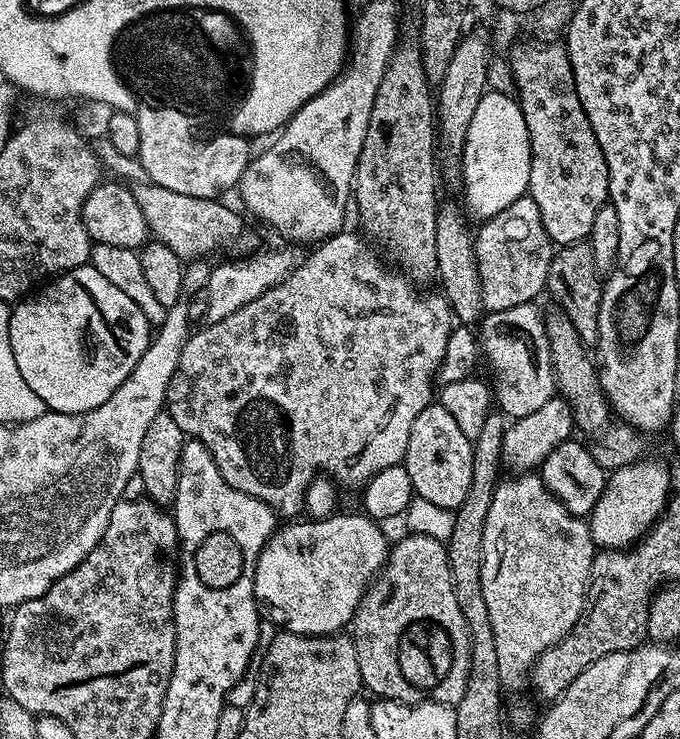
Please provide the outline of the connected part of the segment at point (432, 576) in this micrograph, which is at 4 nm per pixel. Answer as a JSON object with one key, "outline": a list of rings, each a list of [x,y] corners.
{"outline":[[[404,534],[400,541],[393,543],[388,549],[388,558],[383,568],[376,573],[373,581],[364,592],[362,602],[354,614],[350,625],[350,635],[354,642],[354,650],[358,650],[358,670],[360,682],[365,689],[373,692],[373,697],[382,700],[399,700],[401,704],[418,704],[421,700],[433,700],[439,704],[457,705],[466,694],[466,682],[470,678],[470,634],[466,626],[466,618],[462,618],[462,610],[458,610],[458,598],[454,598],[454,582],[450,578],[450,562],[445,541],[426,538],[426,534]]]}

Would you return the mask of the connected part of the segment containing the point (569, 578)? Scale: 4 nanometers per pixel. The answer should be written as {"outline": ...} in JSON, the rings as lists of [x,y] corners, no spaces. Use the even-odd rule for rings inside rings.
{"outline":[[[516,474],[511,477],[513,480],[507,480],[507,478],[501,479],[496,485],[496,493],[494,498],[490,502],[490,514],[486,514],[486,534],[484,535],[484,557],[482,558],[482,598],[486,598],[486,610],[490,610],[490,627],[494,630],[494,647],[498,649],[498,678],[500,679],[501,689],[508,690],[513,688],[514,691],[520,692],[524,687],[529,687],[530,677],[533,672],[533,668],[539,656],[546,651],[548,648],[552,648],[558,643],[567,633],[574,627],[575,623],[578,622],[581,615],[584,613],[586,607],[586,601],[588,600],[588,589],[592,582],[592,560],[597,554],[598,546],[592,540],[592,530],[587,519],[570,514],[570,510],[566,510],[566,506],[562,506],[562,502],[558,502],[558,498],[550,491],[544,480],[539,474]]]}

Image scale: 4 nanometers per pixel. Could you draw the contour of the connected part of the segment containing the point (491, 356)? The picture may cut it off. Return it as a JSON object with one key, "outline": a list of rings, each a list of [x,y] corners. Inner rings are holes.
{"outline":[[[535,303],[522,306],[510,306],[510,310],[489,312],[483,317],[484,324],[484,352],[488,355],[488,368],[492,371],[491,383],[494,385],[494,400],[499,411],[505,417],[517,420],[526,414],[534,414],[534,410],[542,410],[545,402],[550,402],[552,396],[557,395],[556,375],[550,358],[550,342],[546,334],[545,313],[536,309]]]}

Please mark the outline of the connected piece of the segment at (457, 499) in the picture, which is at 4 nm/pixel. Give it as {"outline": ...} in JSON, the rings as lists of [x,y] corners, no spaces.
{"outline":[[[438,402],[430,403],[410,426],[410,442],[406,442],[406,454],[402,465],[410,476],[415,495],[434,502],[437,506],[455,510],[462,506],[470,490],[473,441],[462,434],[454,414]]]}

